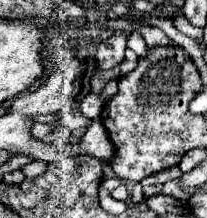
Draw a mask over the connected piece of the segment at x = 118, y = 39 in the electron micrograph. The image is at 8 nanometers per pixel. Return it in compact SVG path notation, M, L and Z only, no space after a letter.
M126 31L115 32L109 40L99 44L97 54L95 54L95 62L97 62L99 70L111 70L111 68L115 68L123 60L123 54L125 54L128 41L125 39L129 35Z

